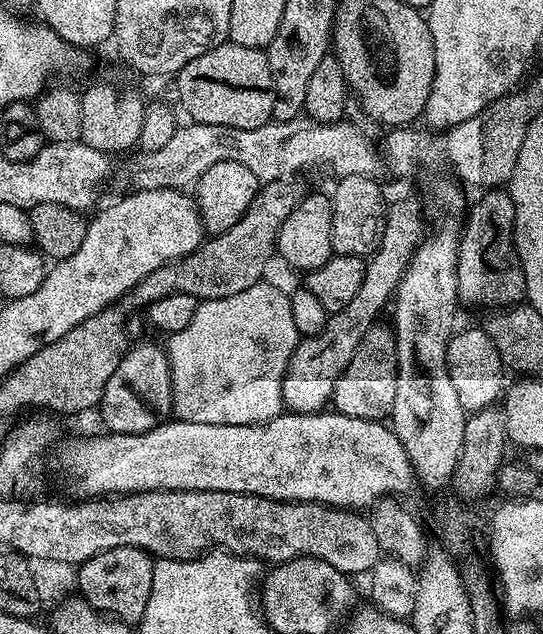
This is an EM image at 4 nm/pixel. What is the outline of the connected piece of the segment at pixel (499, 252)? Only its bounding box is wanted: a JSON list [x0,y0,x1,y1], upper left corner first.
[456,188,526,308]

